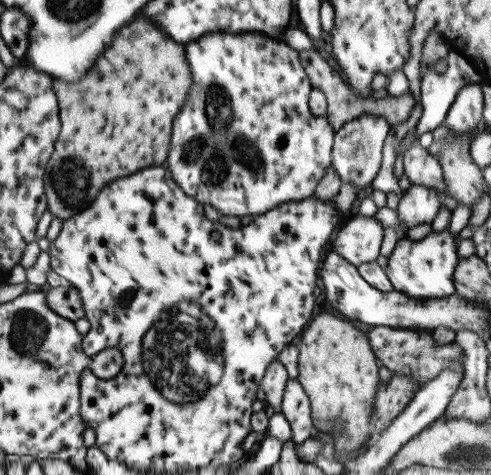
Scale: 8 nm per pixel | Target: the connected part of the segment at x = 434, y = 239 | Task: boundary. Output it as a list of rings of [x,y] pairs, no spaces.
[[[447,230],[427,234],[422,240],[413,241],[408,238],[398,240],[387,257],[385,274],[392,288],[407,294],[413,300],[437,300],[455,293],[453,288],[453,272],[457,261],[456,235]]]

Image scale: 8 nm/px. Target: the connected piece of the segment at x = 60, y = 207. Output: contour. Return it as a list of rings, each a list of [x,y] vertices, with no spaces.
[[[142,15],[135,16],[115,33],[109,45],[99,53],[99,58],[95,57],[93,65],[75,84],[53,78],[52,91],[57,98],[60,130],[42,179],[47,212],[59,220],[67,220],[85,210],[108,182],[129,177],[143,168],[164,165],[173,116],[179,112],[190,86],[191,72],[184,44],[173,42]]]

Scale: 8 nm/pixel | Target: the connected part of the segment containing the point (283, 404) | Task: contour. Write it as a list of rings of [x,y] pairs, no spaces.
[[[289,379],[285,383],[280,402],[280,413],[290,426],[290,440],[298,447],[310,437],[313,426],[308,396],[295,379]]]

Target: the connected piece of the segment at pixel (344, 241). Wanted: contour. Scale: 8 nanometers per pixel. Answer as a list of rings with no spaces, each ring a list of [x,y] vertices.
[[[351,214],[333,234],[327,248],[354,267],[375,261],[379,256],[383,228],[373,217]]]

